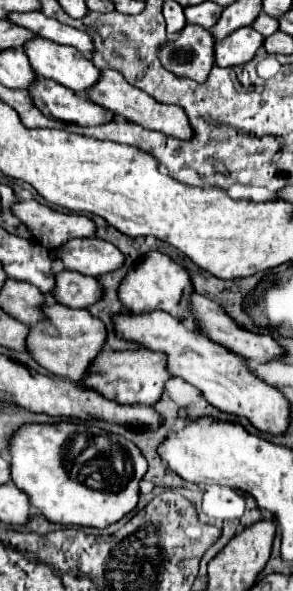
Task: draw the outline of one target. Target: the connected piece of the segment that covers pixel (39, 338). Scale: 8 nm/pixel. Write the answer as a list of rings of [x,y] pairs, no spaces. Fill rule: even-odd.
[[[45,303],[41,307],[41,313],[45,315],[45,319],[29,325],[27,353],[53,375],[69,377],[75,383],[81,383],[91,359],[95,359],[103,347],[107,335],[105,325],[95,319],[87,309],[73,309],[61,303]]]

